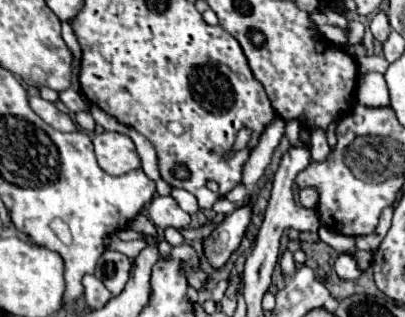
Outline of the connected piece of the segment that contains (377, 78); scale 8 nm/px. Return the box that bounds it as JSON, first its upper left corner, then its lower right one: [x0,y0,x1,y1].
[357,72,389,106]

